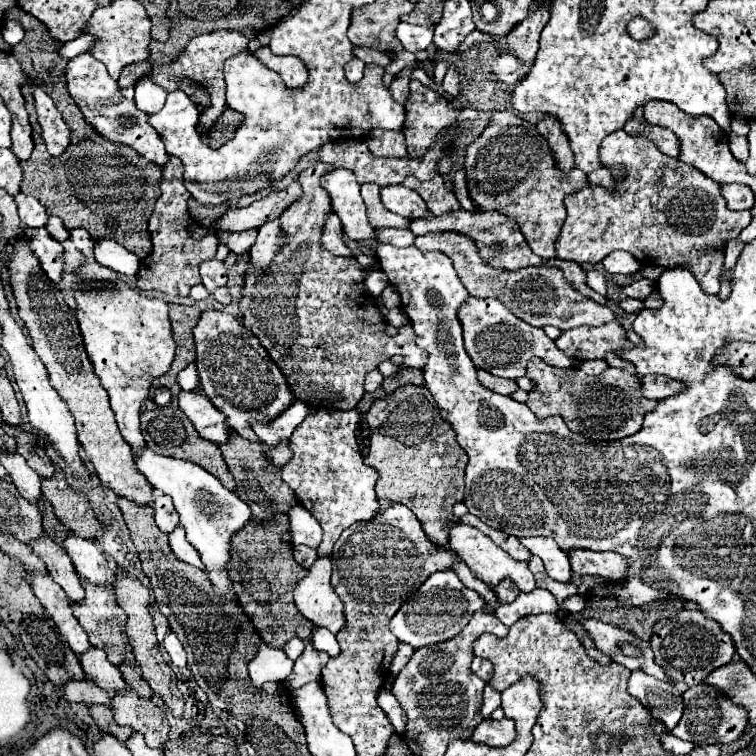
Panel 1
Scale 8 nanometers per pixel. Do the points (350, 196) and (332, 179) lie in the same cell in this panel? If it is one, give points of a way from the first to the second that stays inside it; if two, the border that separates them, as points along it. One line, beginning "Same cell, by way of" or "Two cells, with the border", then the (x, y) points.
Same cell, by way of (339, 190)

